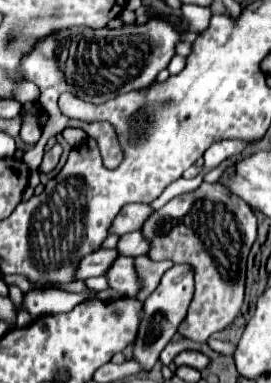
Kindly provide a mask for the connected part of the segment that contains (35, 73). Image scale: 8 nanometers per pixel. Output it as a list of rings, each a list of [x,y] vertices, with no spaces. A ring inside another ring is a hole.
[[[151,18],[145,24],[135,26],[121,26],[121,28],[67,28],[53,32],[45,38],[39,38],[37,44],[21,58],[17,76],[33,82],[39,88],[39,106],[41,112],[47,114],[47,122],[41,124],[41,140],[39,144],[45,146],[45,142],[51,136],[57,136],[65,128],[81,128],[87,132],[89,138],[93,138],[99,144],[99,152],[103,158],[103,164],[107,168],[115,168],[119,160],[123,160],[123,152],[119,152],[119,142],[109,122],[83,122],[73,120],[61,114],[57,106],[57,98],[63,92],[71,92],[79,96],[81,100],[89,100],[91,104],[103,104],[119,94],[147,88],[147,84],[153,84],[157,74],[169,66],[171,58],[175,56],[175,46],[179,44],[179,34],[189,30],[189,24],[181,18],[179,24],[173,24],[167,18]]]

